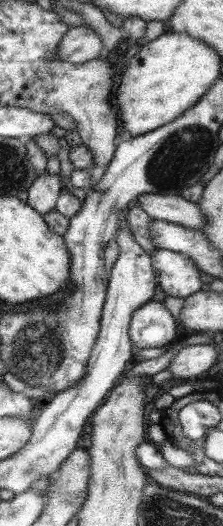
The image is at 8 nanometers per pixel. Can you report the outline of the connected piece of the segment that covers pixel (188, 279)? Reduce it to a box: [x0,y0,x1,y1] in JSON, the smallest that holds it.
[150,249,201,300]

